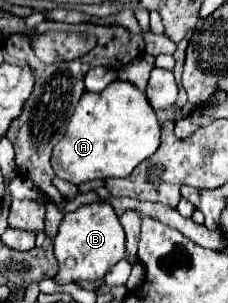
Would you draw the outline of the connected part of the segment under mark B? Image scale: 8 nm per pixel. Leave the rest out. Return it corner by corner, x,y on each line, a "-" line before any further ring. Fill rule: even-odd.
107,202
85,204
77,208
77,212
65,214
53,242
59,262
59,274
54,279
59,284
103,280
103,276
125,256
125,230

